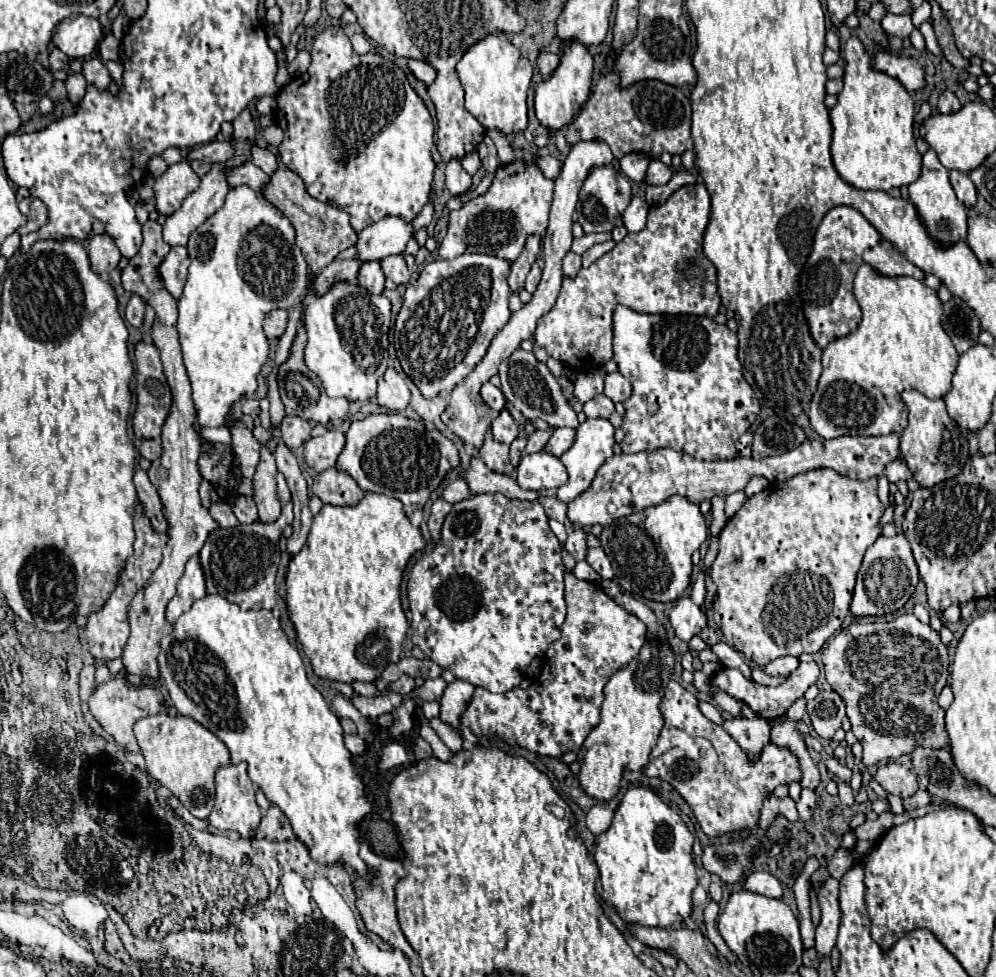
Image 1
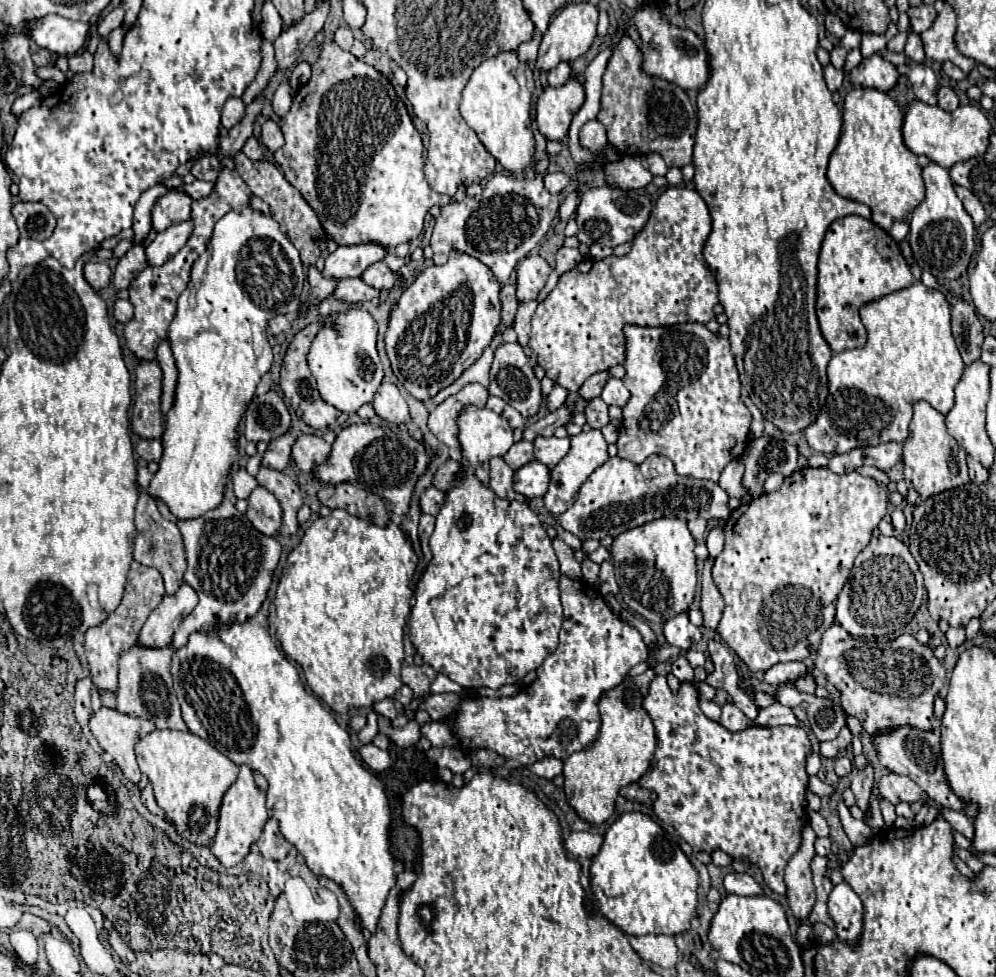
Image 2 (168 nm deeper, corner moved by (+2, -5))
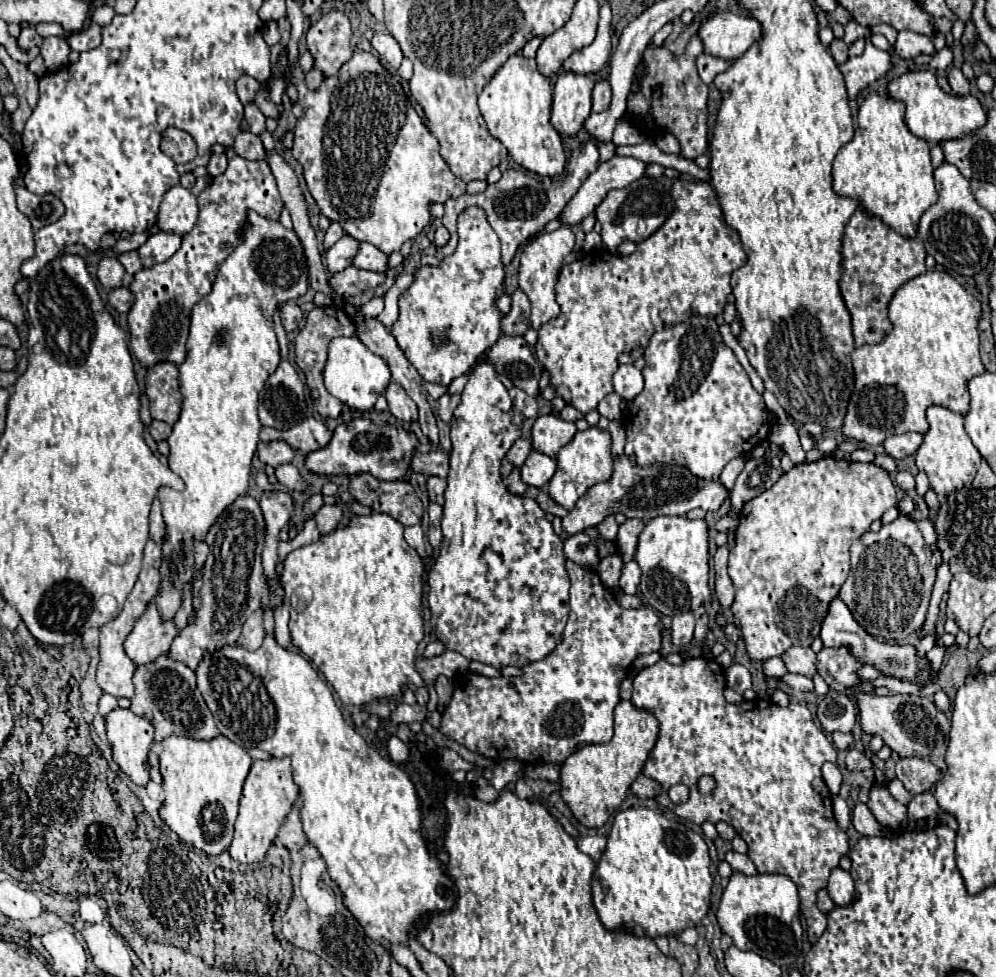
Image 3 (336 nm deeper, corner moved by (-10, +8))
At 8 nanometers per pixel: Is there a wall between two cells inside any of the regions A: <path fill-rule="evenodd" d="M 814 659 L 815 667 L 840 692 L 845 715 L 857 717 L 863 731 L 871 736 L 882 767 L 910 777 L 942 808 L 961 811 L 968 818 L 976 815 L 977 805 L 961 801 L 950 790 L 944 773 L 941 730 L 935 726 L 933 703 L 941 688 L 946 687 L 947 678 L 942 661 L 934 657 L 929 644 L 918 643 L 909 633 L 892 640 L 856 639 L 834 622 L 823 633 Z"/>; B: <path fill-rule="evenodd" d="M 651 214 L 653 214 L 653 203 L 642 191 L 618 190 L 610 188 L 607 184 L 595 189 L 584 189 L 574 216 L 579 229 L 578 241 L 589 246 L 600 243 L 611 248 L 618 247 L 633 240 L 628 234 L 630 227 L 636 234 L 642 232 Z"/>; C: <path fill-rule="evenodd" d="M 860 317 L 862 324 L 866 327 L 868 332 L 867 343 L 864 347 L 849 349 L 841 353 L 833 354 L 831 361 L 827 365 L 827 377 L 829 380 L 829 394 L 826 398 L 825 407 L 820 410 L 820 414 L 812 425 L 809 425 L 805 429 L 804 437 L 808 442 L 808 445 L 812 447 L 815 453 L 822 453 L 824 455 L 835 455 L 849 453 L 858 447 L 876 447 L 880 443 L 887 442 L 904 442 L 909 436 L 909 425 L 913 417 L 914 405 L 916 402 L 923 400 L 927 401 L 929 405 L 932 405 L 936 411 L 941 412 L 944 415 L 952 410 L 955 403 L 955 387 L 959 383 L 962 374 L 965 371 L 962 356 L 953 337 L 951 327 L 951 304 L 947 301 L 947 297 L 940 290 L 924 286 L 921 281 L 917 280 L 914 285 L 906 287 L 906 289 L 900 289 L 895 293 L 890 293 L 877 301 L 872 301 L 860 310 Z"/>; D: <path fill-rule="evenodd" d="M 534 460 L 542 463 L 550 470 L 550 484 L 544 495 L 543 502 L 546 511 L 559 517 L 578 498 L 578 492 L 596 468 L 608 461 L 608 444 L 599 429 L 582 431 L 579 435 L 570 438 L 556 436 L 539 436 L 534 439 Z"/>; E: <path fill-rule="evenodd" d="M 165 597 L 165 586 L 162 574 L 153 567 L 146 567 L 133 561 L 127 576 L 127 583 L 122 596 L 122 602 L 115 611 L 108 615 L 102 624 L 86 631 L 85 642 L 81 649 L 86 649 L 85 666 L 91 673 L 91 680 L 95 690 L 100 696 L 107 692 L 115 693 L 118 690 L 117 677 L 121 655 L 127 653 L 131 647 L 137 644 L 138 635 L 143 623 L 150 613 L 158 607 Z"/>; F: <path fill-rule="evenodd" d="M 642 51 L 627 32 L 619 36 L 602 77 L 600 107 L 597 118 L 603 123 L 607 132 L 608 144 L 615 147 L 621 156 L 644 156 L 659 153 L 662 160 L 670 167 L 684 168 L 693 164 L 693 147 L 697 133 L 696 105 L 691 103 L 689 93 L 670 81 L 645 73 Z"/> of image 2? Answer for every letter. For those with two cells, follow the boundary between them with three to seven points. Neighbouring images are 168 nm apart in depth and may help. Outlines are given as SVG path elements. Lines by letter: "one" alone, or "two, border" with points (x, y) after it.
A: two, border (935, 726), (923, 730), (910, 724), (903, 724), (876, 731), (871, 736)
B: one
C: one
D: two, border (570, 438), (566, 454), (549, 469)
E: one
F: one

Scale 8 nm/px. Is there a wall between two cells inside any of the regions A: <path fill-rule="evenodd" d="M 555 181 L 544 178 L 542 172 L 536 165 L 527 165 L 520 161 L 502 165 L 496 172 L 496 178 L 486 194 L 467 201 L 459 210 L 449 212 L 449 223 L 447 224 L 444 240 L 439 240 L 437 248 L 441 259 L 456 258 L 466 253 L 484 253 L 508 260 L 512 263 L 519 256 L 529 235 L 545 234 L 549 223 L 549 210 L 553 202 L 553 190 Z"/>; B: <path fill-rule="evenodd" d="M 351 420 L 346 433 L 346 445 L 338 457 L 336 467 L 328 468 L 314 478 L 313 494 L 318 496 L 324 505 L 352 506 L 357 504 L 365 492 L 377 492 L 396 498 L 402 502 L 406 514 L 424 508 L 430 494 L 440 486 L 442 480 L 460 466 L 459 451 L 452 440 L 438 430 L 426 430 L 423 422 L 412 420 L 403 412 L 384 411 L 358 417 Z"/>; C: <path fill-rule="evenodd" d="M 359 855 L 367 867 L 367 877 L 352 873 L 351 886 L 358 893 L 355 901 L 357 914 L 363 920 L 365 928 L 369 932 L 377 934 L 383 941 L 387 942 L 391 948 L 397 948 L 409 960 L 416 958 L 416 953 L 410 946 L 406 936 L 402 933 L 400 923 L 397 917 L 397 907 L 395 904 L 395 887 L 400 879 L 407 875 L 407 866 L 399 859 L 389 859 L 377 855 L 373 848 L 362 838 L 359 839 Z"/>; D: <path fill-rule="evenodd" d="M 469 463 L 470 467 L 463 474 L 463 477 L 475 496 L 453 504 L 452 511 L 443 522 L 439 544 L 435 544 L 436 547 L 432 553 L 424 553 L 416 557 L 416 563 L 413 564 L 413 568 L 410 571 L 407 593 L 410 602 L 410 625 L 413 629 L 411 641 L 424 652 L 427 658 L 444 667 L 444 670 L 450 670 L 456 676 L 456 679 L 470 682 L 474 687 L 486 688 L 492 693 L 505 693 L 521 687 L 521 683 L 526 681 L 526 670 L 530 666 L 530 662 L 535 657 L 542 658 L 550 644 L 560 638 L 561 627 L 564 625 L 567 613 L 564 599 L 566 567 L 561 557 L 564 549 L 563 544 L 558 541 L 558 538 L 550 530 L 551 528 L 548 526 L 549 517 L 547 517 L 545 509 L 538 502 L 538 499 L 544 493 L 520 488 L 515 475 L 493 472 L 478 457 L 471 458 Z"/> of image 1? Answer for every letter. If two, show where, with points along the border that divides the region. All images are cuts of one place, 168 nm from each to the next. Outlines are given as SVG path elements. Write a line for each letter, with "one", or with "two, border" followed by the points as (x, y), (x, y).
A: one
B: two, border (335, 467), (345, 471), (364, 493)
C: one
D: two, border (475, 495), (477, 493), (499, 492), (508, 498), (537, 501)

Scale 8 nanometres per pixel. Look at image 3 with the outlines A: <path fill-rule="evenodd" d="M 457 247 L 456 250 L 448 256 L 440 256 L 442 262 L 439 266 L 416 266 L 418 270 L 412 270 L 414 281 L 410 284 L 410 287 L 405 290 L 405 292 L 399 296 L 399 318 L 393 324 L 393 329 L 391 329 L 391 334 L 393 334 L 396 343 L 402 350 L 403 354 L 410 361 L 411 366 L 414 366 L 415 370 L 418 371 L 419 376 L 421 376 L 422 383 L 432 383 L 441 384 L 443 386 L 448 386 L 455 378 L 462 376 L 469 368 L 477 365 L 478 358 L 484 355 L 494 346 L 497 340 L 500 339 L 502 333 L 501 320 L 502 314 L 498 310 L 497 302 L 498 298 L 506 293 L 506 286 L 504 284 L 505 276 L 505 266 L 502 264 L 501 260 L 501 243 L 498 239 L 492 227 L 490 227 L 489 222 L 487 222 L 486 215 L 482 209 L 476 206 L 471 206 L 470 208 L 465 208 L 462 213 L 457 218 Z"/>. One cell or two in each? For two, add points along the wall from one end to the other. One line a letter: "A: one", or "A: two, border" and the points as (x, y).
A: one

